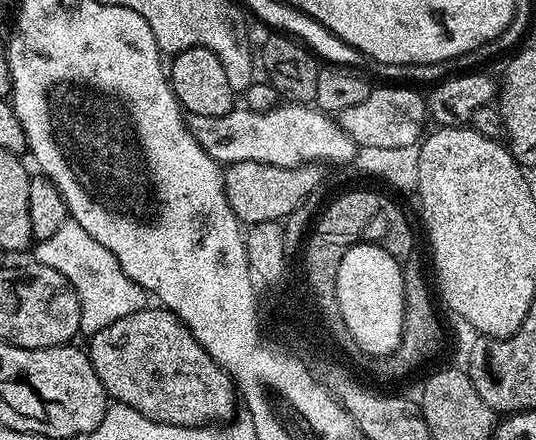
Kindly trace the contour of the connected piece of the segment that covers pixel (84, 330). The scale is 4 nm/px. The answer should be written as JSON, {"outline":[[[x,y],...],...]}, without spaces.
{"outline":[[[71,219],[64,222],[53,236],[39,240],[35,244],[35,251],[35,262],[62,273],[78,297],[81,334],[91,337],[114,320],[120,320],[130,312],[143,310],[143,302],[139,302],[141,292],[126,277],[117,258],[104,245],[94,240],[94,237],[90,237],[90,233],[77,222]]]}

